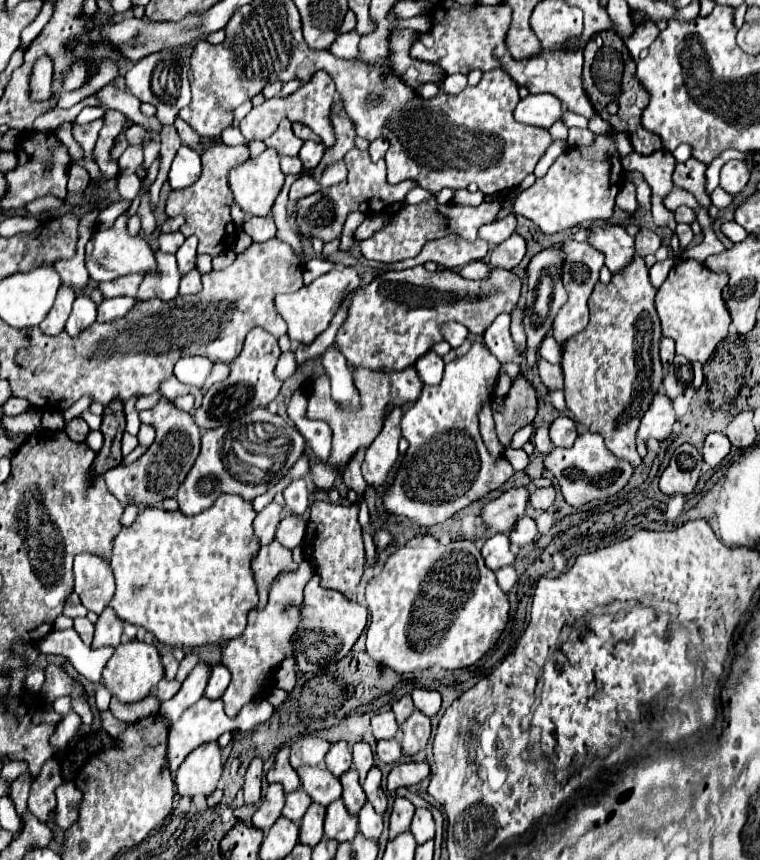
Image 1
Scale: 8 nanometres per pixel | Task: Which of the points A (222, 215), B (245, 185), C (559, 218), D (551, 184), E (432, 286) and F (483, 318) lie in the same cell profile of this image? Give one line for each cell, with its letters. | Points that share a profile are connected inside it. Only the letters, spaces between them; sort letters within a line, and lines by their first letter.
A
B
C D
E F

